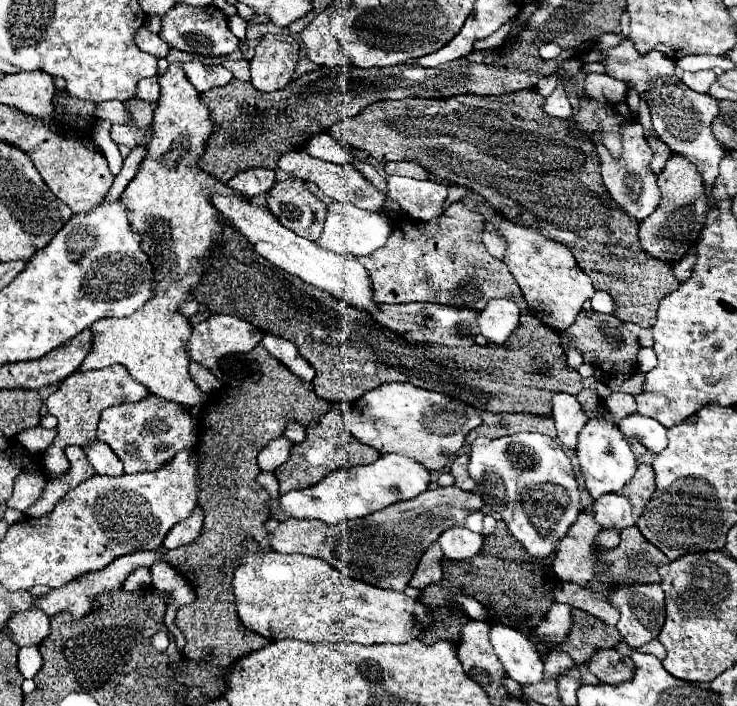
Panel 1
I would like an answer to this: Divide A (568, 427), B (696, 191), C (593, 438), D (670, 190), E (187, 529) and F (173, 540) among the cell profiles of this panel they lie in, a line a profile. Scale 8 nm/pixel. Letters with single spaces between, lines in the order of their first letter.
A
B D
C
E F

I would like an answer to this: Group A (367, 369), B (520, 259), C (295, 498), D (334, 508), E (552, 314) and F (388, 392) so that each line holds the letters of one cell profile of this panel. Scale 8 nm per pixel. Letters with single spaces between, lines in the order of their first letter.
A
B E
C D
F

